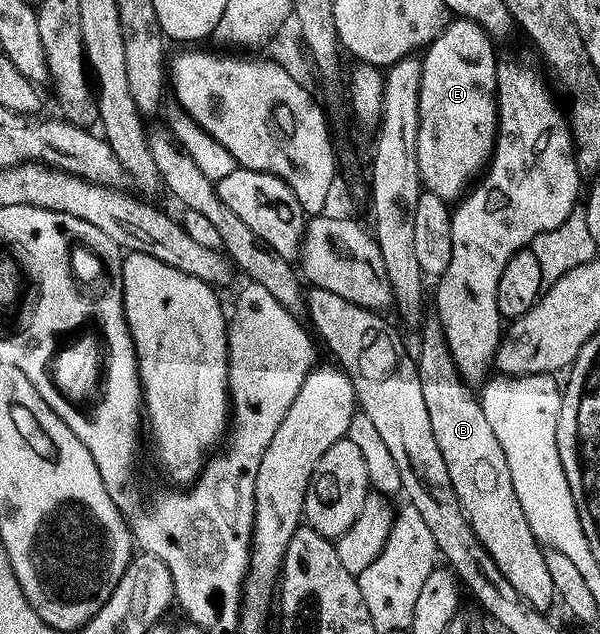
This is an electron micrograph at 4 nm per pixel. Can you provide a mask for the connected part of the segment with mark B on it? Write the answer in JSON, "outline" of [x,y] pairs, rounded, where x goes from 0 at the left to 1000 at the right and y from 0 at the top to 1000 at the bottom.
{"outline":[[[717,497],[700,514],[703,524],[703,552],[693,557],[693,574],[700,591],[700,618],[707,623],[707,637],[713,640],[713,661],[720,667],[720,686],[727,686],[727,705],[733,705],[733,718],[740,718],[740,730],[747,737],[747,756],[753,756],[753,768],[767,787],[767,800],[800,856],[820,875],[827,894],[860,926],[863,940],[878,948],[888,961],[915,962],[915,954],[927,948],[920,926],[920,907],[913,907],[913,888],[907,888],[907,866],[897,858],[897,849],[887,844],[887,831],[880,831],[880,819],[873,812],[873,800],[867,800],[867,787],[860,787],[860,768],[853,768],[853,743],[847,743],[847,724],[840,724],[840,705],[833,705],[833,692],[827,692],[827,680],[820,680],[820,667],[813,667],[813,655],[807,655],[802,631],[772,601],[763,588],[760,573],[747,554],[743,530],[737,521],[733,503]]]}

